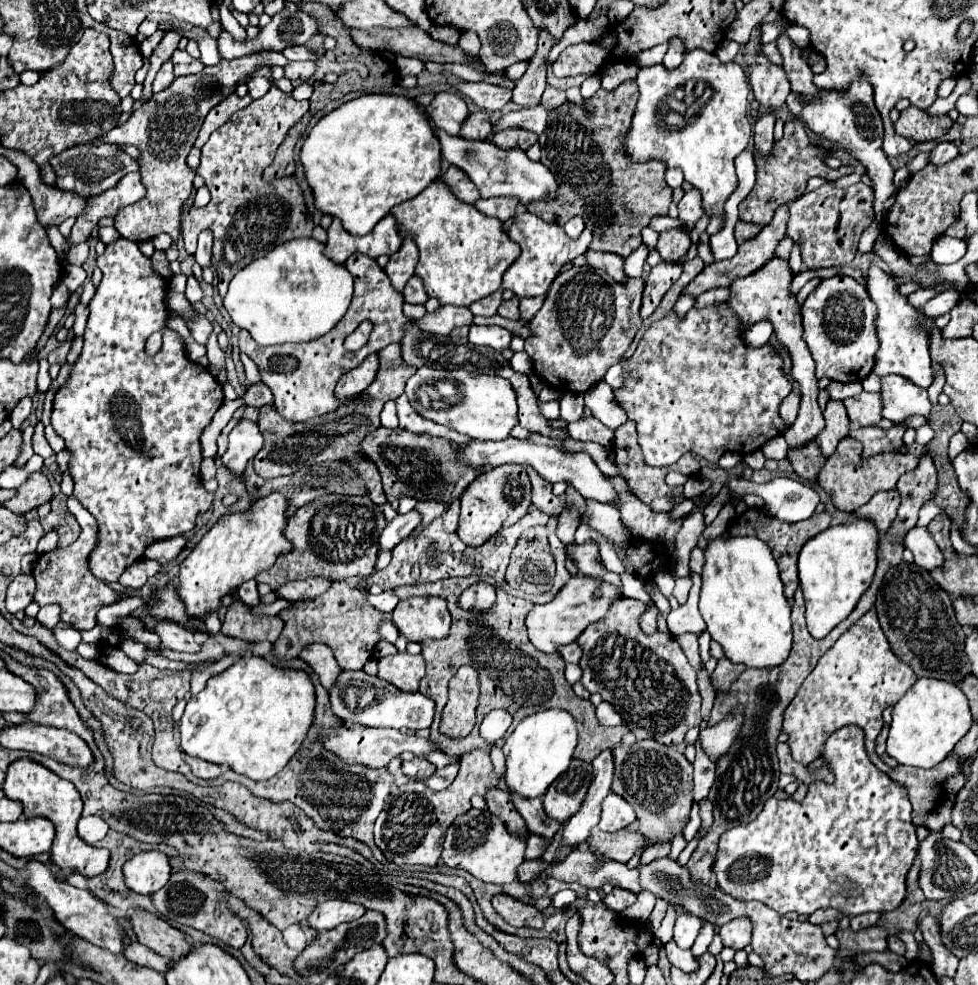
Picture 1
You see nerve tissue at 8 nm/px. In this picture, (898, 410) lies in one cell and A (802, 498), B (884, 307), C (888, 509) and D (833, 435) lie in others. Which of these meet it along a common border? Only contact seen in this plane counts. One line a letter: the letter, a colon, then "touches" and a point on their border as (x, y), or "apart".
A: apart
B: touches (905, 378)
C: apart
D: apart

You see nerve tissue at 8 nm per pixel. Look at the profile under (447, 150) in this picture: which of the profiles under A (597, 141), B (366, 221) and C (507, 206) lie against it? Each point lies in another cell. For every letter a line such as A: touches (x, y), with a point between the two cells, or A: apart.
A: touches (555, 181)
B: touches (439, 144)
C: touches (504, 196)

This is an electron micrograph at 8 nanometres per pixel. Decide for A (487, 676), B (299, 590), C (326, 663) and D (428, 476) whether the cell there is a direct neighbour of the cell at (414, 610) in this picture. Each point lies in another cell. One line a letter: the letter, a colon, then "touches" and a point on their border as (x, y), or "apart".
A: touches (449, 615)
B: apart
C: apart
D: apart

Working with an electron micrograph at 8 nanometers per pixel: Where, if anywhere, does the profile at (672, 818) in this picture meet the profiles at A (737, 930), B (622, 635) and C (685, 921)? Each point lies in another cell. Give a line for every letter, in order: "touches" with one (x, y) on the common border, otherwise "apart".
A: apart
B: touches (659, 742)
C: apart

